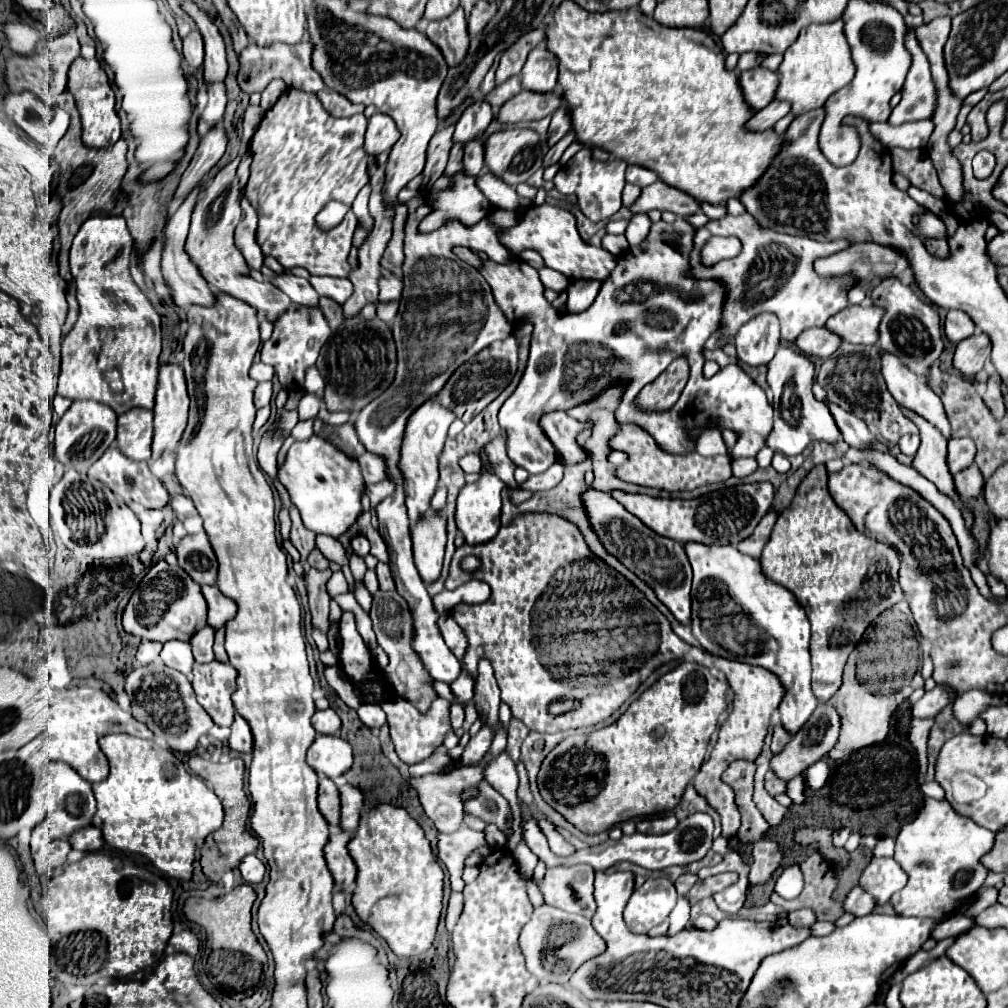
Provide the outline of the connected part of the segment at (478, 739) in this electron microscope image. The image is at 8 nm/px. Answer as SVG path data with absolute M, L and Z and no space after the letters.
M484 724L480 728L480 732L470 738L470 742L468 742L462 758L458 760L458 764L468 766L468 764L474 764L474 762L482 760L482 756L488 752L488 748L492 744L492 738L494 738L494 730L488 724Z

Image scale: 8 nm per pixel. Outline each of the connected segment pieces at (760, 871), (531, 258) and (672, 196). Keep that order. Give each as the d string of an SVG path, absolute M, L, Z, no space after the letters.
M772 842L772 852L754 852L754 864L748 876L750 884L752 886L764 884L774 874L774 870L780 866L780 860L782 860L782 852L776 842Z
M526 250L526 252L522 252L520 254L520 260L524 260L524 262L528 262L532 268L536 268L536 270L540 270L542 266L544 266L544 260L542 260L542 256L538 254L538 252L532 252L532 250Z
M656 180L654 184L646 186L642 190L642 196L630 206L632 214L638 212L650 212L650 210L660 210L660 212L674 212L676 216L692 216L700 212L700 202L694 200L692 196Z

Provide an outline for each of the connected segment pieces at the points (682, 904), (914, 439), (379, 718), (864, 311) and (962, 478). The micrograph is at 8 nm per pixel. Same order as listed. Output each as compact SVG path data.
M678 898L678 904L670 914L670 930L668 930L668 934L676 934L684 926L688 926L688 922L690 922L690 904L686 902L686 898Z
M902 436L898 444L900 444L900 450L902 450L904 454L914 456L916 450L918 450L918 446L920 446L920 436Z
M362 704L358 708L358 718L362 720L362 724L366 724L368 728L380 728L386 724L386 714L380 706L374 704Z
M866 302L840 310L826 322L826 326L830 330L836 330L844 338L844 342L876 344L882 316L884 316L884 308Z
M972 464L970 468L956 474L956 486L960 486L960 494L964 494L964 498L968 498L968 500L980 496L984 490L984 476L982 476L980 468L976 464Z

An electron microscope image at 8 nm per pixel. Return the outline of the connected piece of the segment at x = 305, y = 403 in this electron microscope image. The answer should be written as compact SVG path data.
M304 394L300 404L298 404L298 414L300 414L300 420L310 420L310 418L316 418L318 410L322 406L322 400L314 394Z

